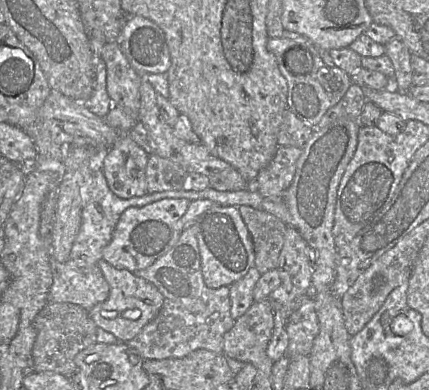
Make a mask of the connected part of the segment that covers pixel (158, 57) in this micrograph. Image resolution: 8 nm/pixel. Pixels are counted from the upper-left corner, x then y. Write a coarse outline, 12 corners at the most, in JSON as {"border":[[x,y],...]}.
{"border":[[128,16],[117,43],[139,74],[166,73],[162,29]]}

